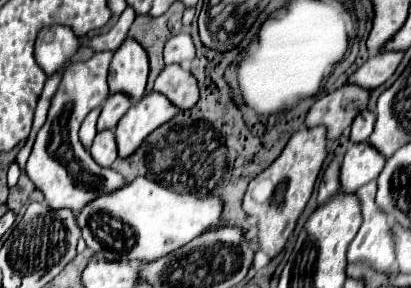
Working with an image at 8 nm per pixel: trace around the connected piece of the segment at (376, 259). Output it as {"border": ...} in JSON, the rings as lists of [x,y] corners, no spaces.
{"border":[[[376,182],[356,190],[362,208],[362,226],[348,246],[348,262],[366,260],[376,270],[390,270],[394,264],[392,238],[388,236],[388,216],[376,206]]]}

